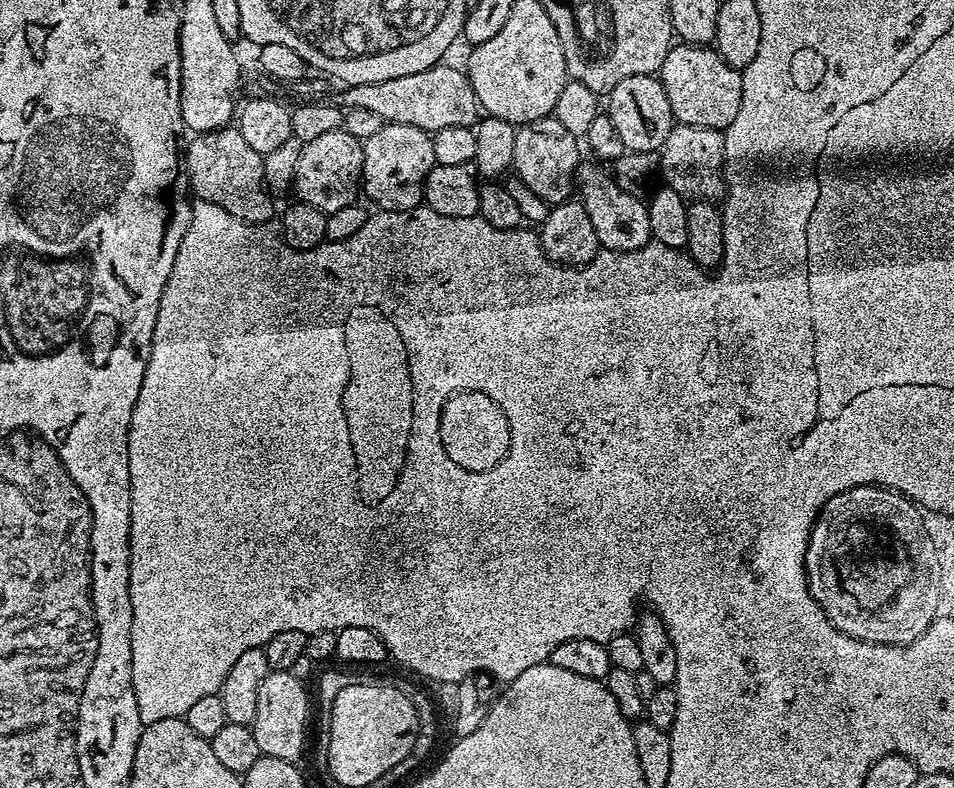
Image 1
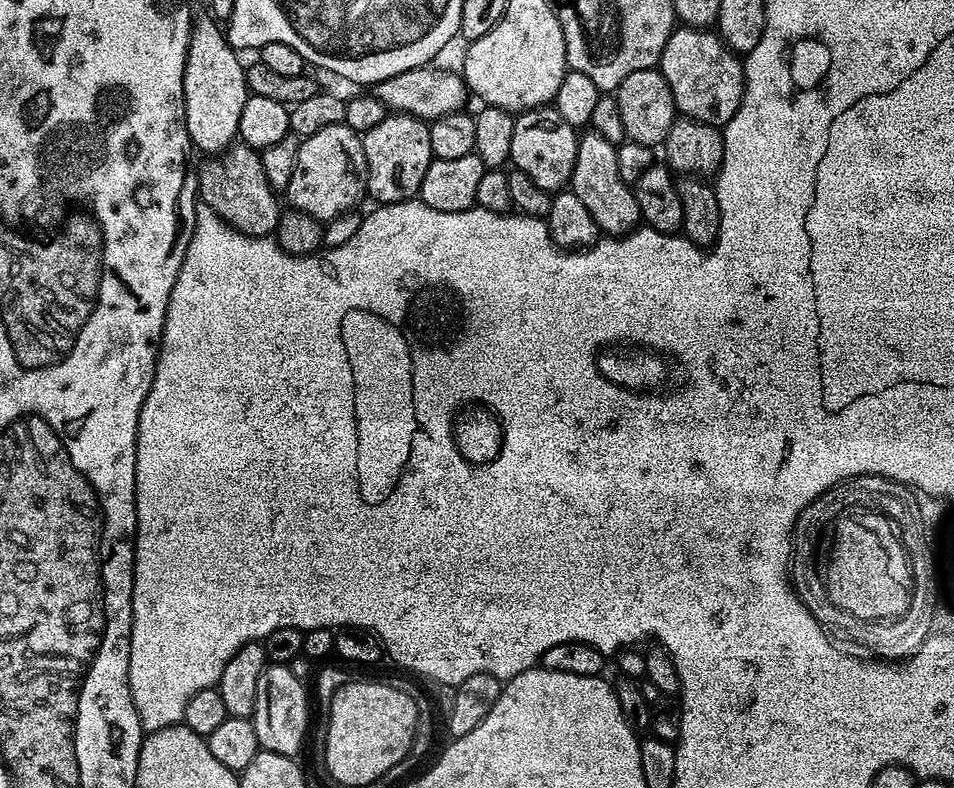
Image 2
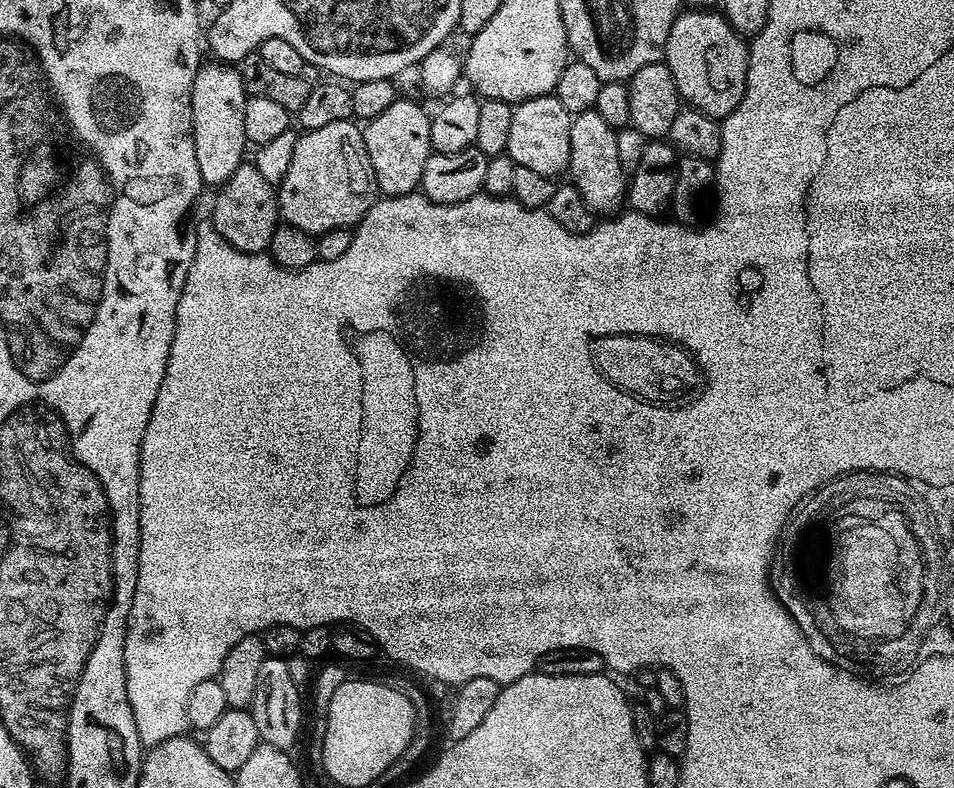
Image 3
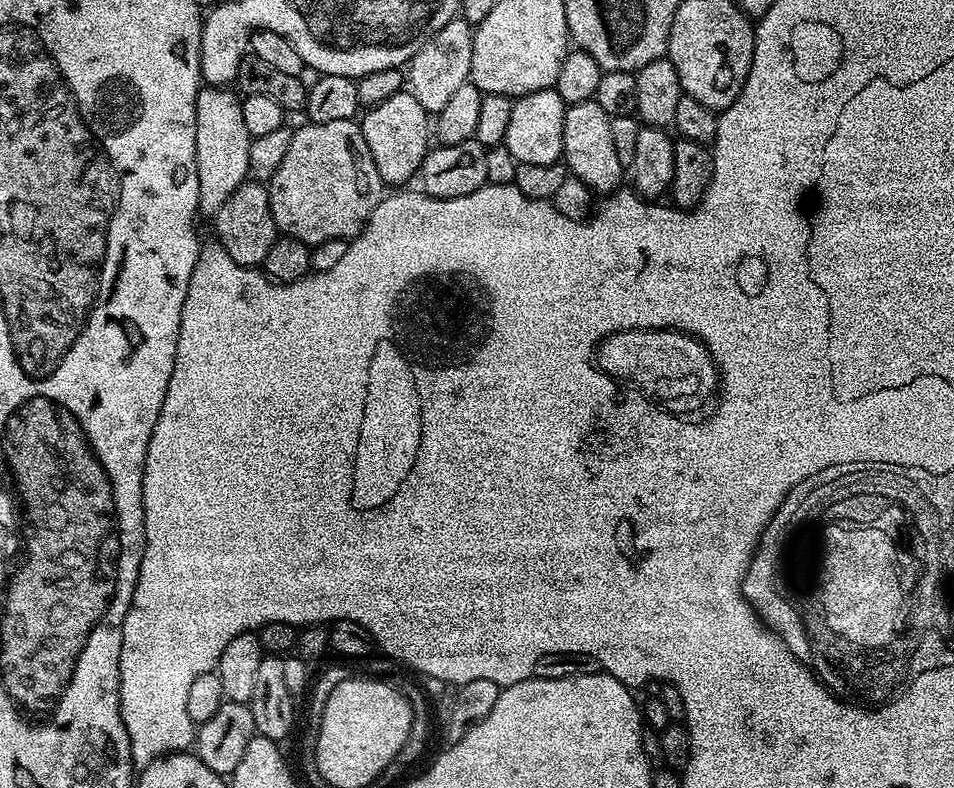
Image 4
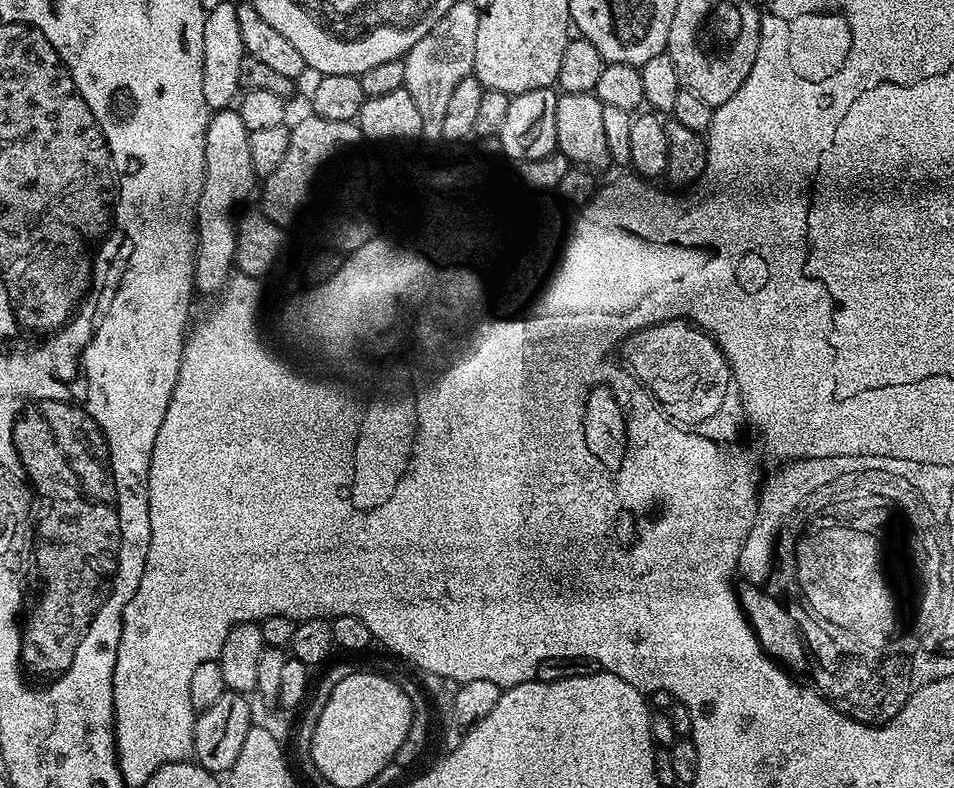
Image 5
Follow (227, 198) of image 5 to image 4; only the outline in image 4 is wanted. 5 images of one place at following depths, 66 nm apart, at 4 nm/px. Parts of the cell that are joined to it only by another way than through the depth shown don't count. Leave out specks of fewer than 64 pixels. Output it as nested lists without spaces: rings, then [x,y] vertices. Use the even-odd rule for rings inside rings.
[[[204,86],[196,95],[196,165],[198,166],[198,194],[200,195],[199,211],[215,217],[217,210],[249,179],[250,146],[252,135],[246,130],[242,118],[241,97],[228,86]]]

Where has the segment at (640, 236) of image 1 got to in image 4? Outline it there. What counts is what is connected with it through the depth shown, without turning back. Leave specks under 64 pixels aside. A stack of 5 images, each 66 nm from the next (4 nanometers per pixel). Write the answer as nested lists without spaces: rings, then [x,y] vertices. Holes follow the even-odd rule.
[[[590,99],[586,102],[578,102],[577,104],[569,104],[564,110],[564,121],[562,122],[562,142],[564,143],[563,163],[567,164],[569,173],[576,176],[582,182],[586,182],[586,186],[594,194],[611,194],[621,187],[620,179],[625,179],[626,169],[622,166],[622,162],[618,162],[618,150],[614,150],[614,138],[610,135],[610,122],[612,117],[606,114],[606,110],[602,110],[602,106],[598,106],[596,99]]]

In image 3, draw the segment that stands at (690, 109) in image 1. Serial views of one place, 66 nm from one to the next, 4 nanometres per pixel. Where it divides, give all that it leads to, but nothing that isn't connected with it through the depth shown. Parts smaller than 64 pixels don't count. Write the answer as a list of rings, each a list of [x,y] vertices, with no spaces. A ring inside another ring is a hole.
[[[684,10],[670,26],[663,63],[667,64],[678,86],[681,101],[687,107],[702,110],[710,119],[720,122],[742,102],[746,90],[749,45],[745,37],[730,26],[720,10]]]

